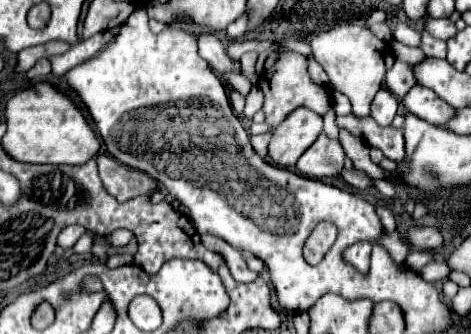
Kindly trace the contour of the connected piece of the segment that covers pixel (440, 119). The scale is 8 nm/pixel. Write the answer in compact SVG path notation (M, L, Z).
M414 85L400 103L408 113L432 125L444 125L444 121L454 115L454 109L446 101L442 101L440 97L436 97L436 93L432 93L432 89L422 85Z

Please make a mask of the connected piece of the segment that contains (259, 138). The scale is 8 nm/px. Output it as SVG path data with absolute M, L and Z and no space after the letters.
M262 133L262 135L252 135L252 147L254 151L266 159L266 153L268 153L268 141L270 141L270 135L268 133Z

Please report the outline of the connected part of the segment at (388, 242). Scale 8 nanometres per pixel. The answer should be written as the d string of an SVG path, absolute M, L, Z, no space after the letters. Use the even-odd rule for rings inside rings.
M398 231L396 233L384 233L380 243L390 251L392 259L398 265L402 265L406 260L406 255L410 253L410 243Z

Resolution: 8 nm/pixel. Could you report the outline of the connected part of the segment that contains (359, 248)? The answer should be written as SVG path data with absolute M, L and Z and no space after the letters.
M360 241L352 247L348 247L344 251L344 257L348 263L352 263L358 271L366 271L368 269L368 263L370 263L370 245L366 241Z

